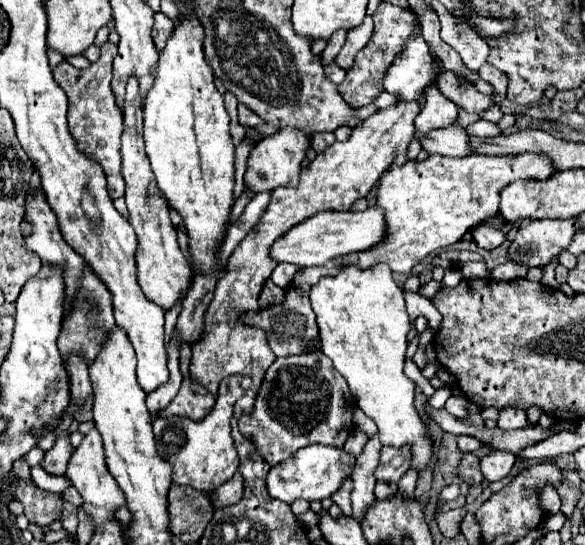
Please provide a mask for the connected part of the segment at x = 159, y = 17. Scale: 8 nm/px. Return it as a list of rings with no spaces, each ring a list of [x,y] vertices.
[[[156,12],[154,14],[154,30],[152,30],[152,38],[154,38],[154,44],[156,48],[164,48],[164,40],[168,40],[168,32],[172,32],[172,20],[162,14],[162,12]]]

